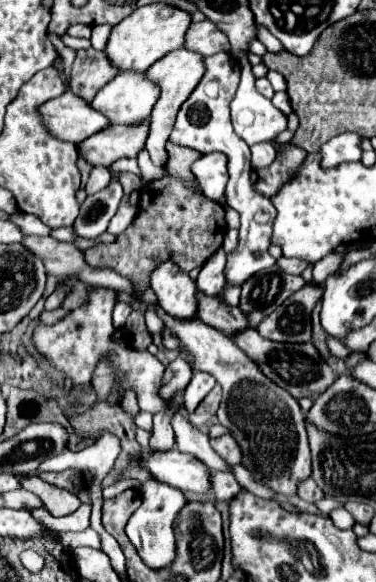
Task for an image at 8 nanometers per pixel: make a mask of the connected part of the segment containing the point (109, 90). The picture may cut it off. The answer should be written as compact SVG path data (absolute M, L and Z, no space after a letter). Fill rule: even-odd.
M125 70L107 82L97 96L93 106L103 110L111 124L115 122L143 122L159 98L159 86L149 80L145 74Z

